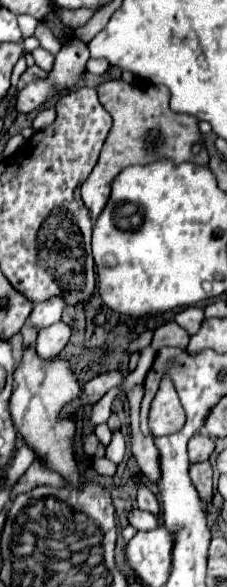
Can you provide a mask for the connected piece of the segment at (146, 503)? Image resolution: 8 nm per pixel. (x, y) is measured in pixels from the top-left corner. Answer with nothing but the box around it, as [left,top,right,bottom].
[137,478,161,518]

